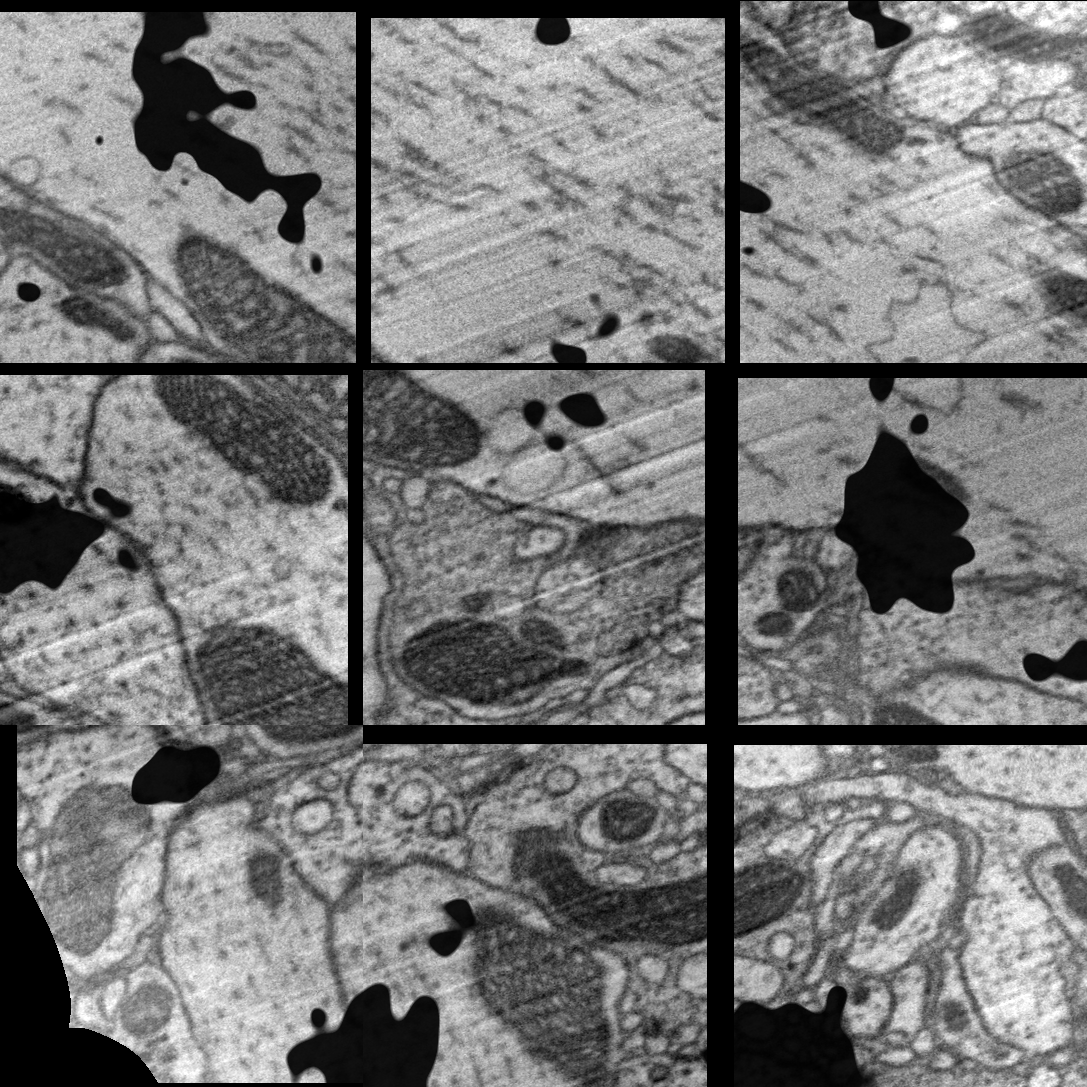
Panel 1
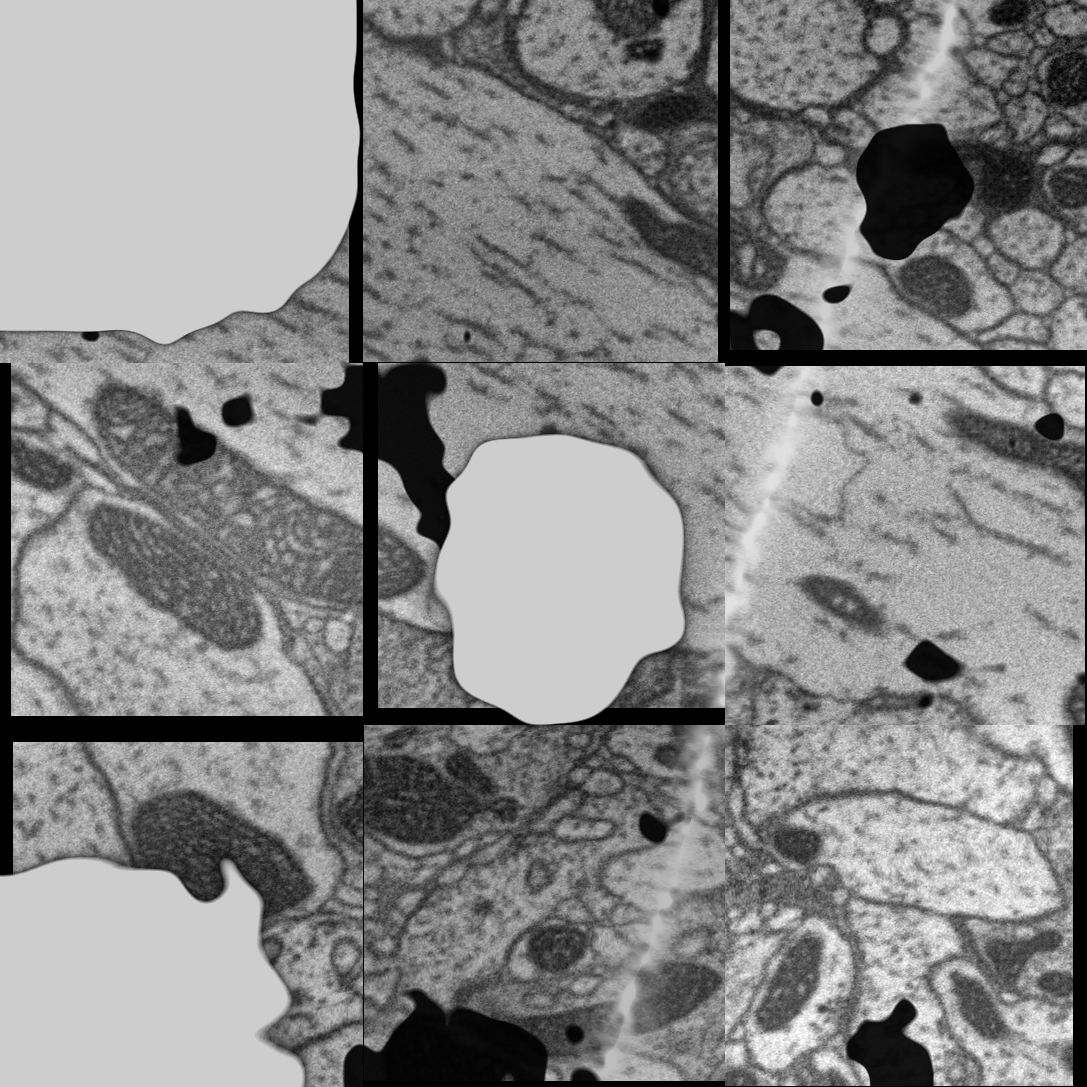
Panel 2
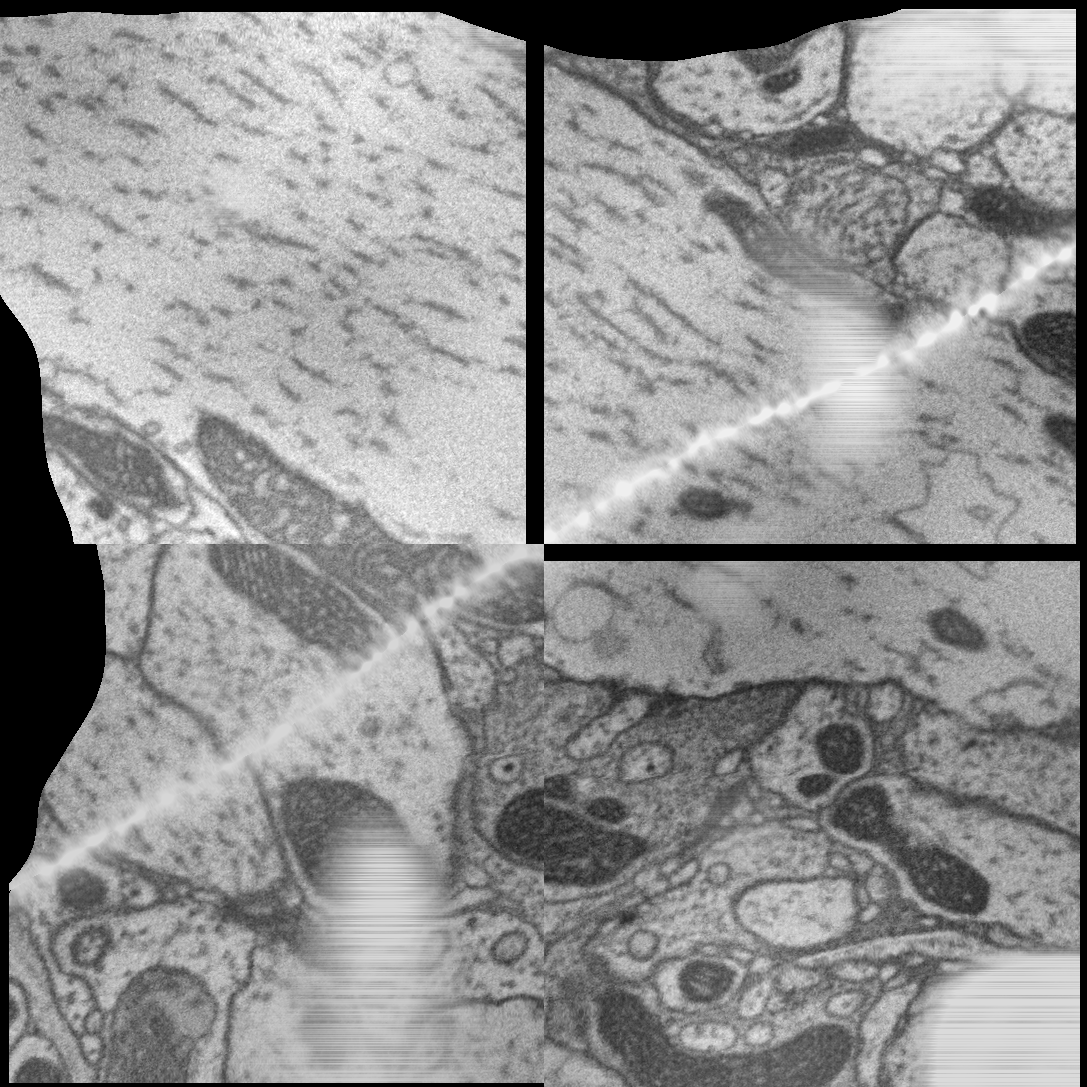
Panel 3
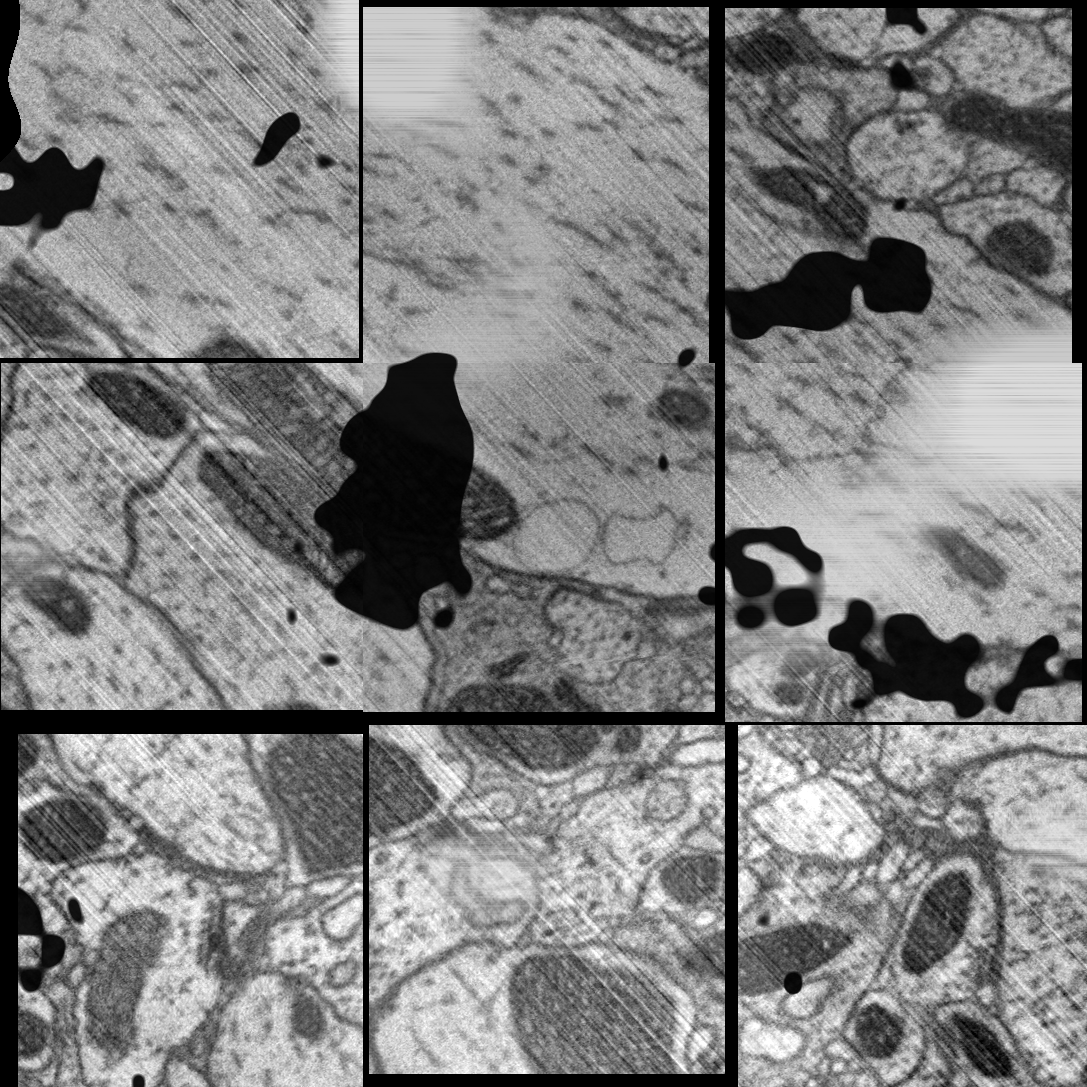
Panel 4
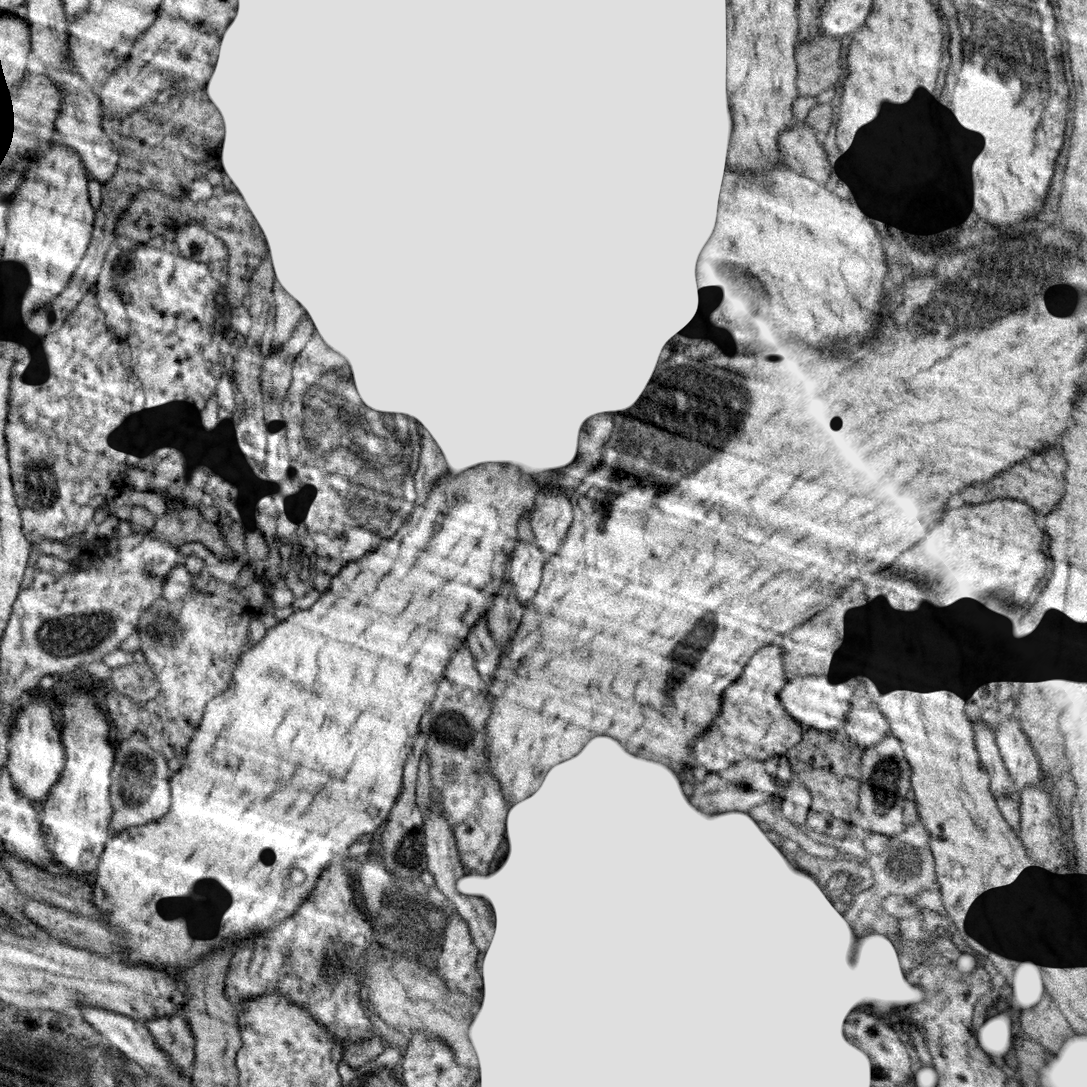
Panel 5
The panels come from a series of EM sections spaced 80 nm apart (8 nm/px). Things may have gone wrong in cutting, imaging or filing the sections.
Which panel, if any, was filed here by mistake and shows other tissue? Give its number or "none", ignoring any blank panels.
5

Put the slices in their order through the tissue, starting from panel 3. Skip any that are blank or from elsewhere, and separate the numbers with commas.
3, 1, 2, 4

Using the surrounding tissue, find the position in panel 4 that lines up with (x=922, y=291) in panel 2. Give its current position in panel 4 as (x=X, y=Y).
(x=1002, y=257)

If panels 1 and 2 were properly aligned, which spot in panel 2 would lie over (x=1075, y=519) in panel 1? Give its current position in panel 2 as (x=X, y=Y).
(x=963, y=626)

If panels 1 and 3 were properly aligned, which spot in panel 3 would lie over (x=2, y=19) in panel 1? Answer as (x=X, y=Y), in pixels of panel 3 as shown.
(x=21, y=218)

